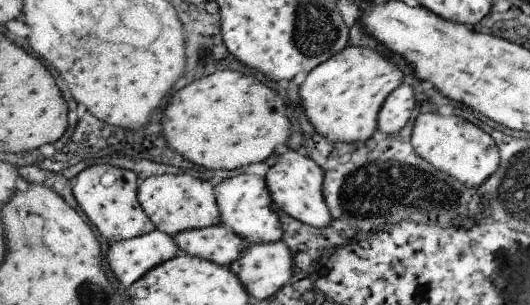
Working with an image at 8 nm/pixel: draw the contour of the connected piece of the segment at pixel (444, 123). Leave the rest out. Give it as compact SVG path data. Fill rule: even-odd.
M435 111L421 113L416 118L411 141L415 151L428 163L440 167L440 171L448 171L448 175L456 175L456 179L460 179L460 183L468 183L468 187L482 185L500 163L498 145L494 139L480 127L454 114L446 116Z

